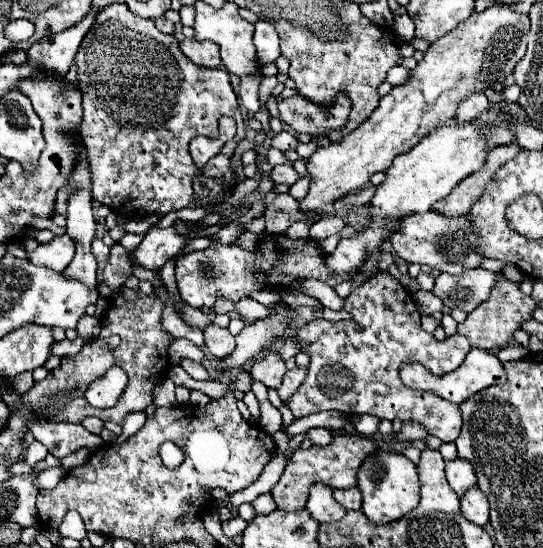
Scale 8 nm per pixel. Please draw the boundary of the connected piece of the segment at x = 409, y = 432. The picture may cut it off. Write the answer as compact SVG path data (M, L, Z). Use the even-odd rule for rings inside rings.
M404 422L402 432L396 434L398 440L424 440L428 436L428 432L424 432L424 428L420 428L420 424L408 424Z

